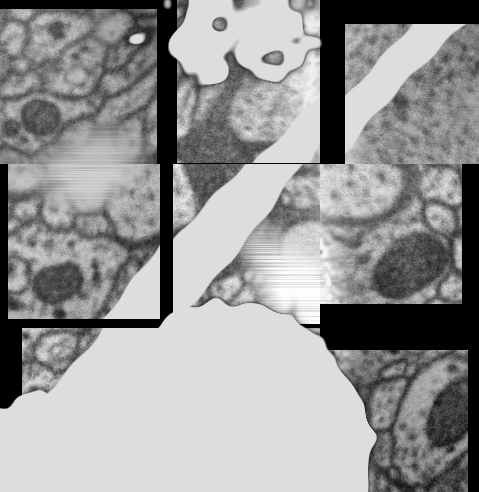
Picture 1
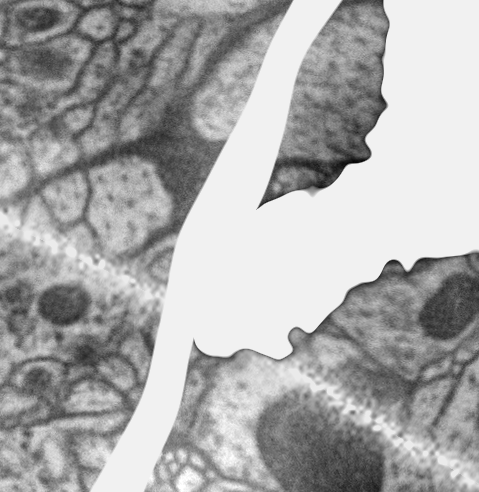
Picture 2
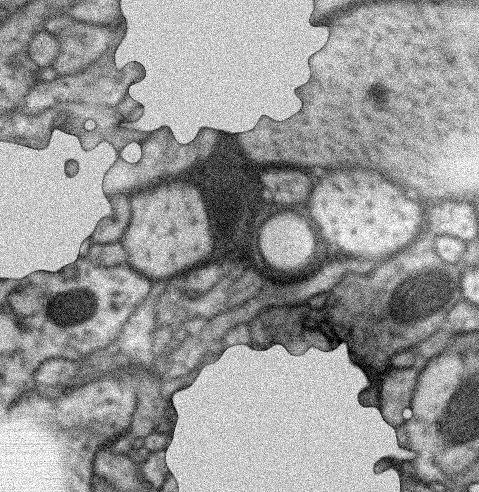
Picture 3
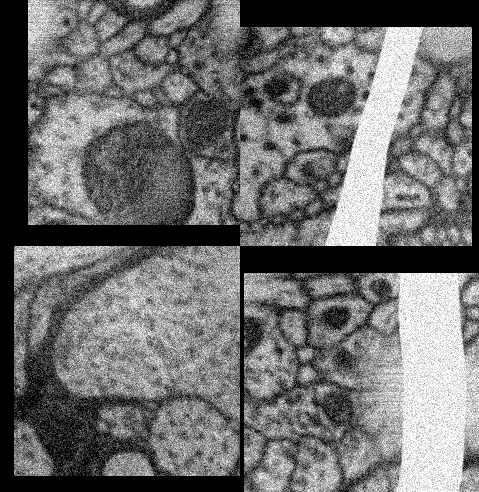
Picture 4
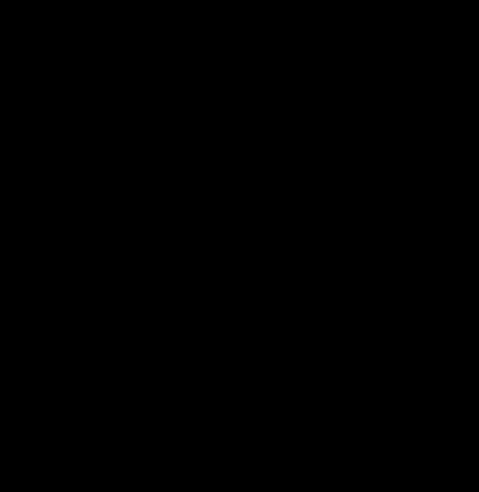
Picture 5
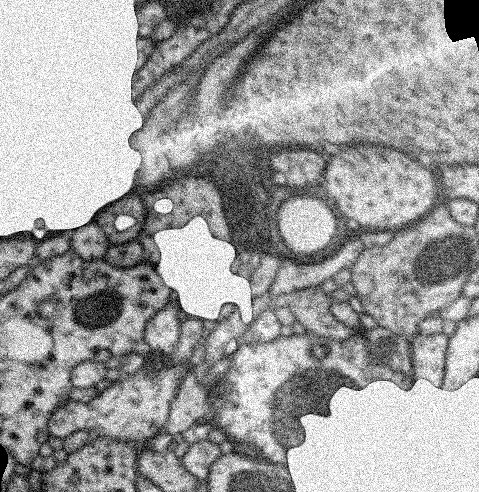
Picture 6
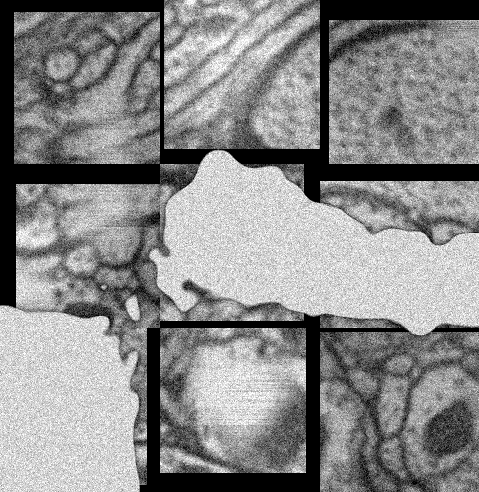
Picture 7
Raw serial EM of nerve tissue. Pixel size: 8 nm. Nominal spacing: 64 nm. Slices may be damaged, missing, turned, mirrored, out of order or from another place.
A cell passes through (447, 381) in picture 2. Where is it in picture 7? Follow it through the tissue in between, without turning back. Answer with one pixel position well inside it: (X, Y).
(389, 408)

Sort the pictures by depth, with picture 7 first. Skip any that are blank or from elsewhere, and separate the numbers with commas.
7, 6, 3, 1, 4, 2

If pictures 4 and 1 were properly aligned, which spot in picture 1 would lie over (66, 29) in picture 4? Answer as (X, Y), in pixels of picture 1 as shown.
(233, 296)

